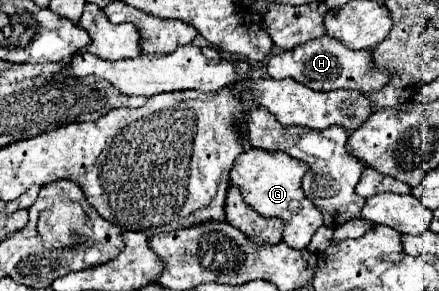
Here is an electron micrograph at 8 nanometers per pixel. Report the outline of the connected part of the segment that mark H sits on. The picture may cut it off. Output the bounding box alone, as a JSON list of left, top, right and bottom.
[268,36,388,92]

